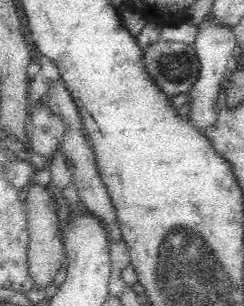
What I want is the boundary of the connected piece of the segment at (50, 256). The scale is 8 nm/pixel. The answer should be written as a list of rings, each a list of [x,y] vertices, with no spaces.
[[[38,184],[28,190],[25,200],[27,208],[27,227],[29,232],[28,243],[28,272],[34,279],[36,288],[44,288],[52,284],[54,275],[58,272],[64,259],[64,246],[58,235],[58,216],[56,215],[56,203],[48,195],[46,186]]]

